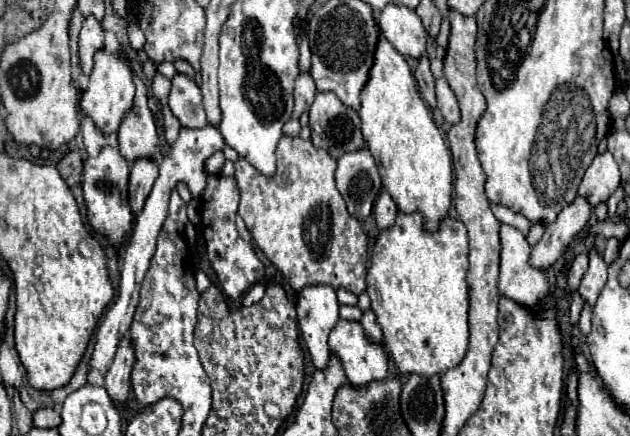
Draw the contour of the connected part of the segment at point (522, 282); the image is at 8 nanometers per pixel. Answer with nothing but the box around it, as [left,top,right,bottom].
[498,224,552,314]

